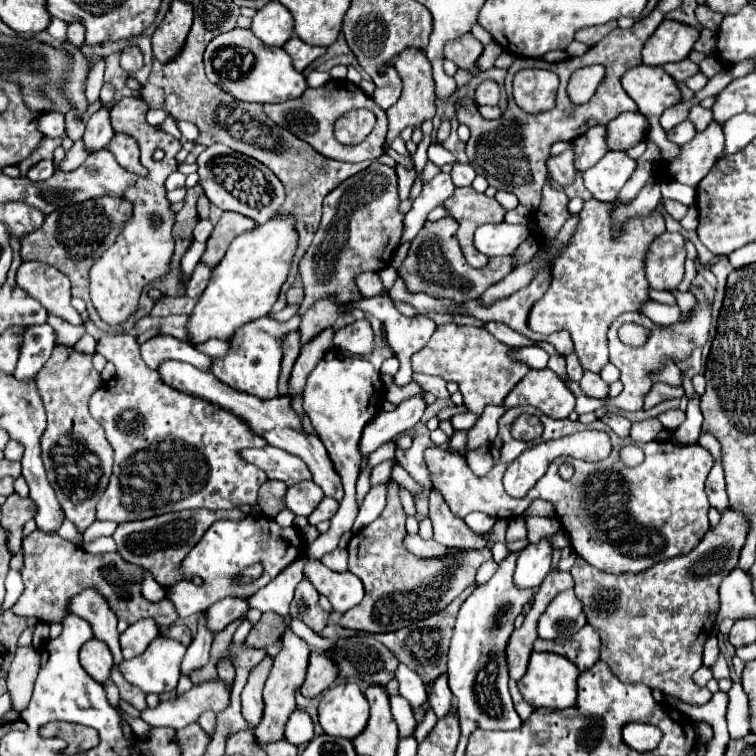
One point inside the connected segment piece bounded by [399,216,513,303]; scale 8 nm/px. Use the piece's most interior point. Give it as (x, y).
(435, 265)

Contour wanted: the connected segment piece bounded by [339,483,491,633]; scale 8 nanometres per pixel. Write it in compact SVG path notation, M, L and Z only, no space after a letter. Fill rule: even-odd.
M391 483L383 513L363 531L351 537L347 545L349 571L363 581L365 597L359 605L343 613L339 621L343 627L361 629L369 633L387 633L407 627L417 619L421 621L425 617L431 617L433 613L439 613L443 607L447 607L463 589L475 585L475 573L479 565L491 557L489 547L457 551L449 553L447 557L415 557L403 545L405 517L407 515L399 501L399 485Z

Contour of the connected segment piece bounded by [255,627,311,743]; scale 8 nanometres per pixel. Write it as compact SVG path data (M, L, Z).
M287 627L285 635L283 635L283 649L281 653L275 657L271 673L267 677L265 683L265 691L263 691L263 701L265 701L265 713L263 713L263 721L259 723L259 727L255 729L255 737L259 743L275 743L283 739L283 729L287 725L287 717L293 713L295 709L295 691L303 685L305 679L305 671L307 671L307 663L309 663L309 655L311 649L309 645L297 637L291 627Z

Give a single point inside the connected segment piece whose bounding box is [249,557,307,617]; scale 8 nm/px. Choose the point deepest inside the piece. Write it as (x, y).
(277, 595)

